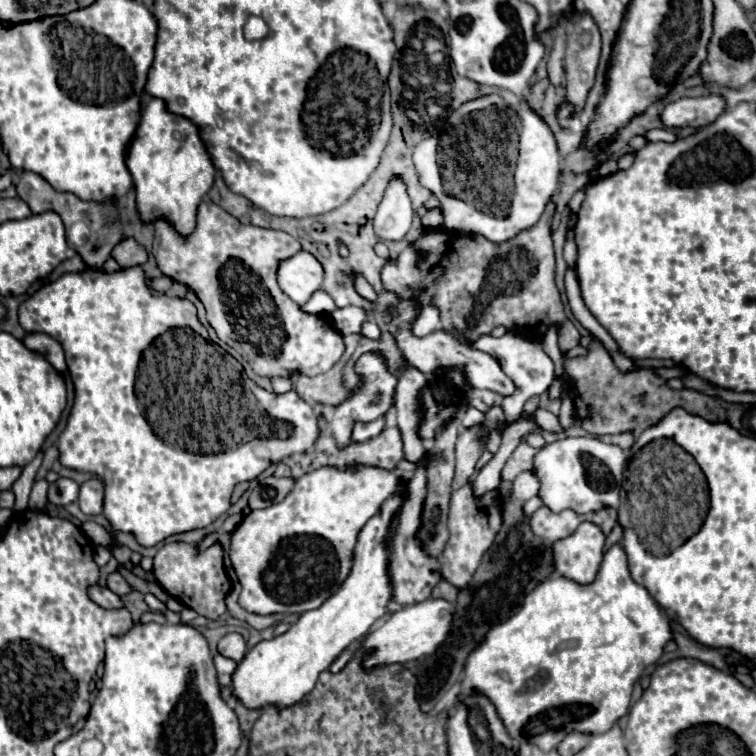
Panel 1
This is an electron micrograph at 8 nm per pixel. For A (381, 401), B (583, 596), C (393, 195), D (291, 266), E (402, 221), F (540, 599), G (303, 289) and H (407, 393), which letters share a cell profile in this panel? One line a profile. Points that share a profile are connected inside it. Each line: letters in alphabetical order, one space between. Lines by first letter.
A
B F
C E
D G
H

